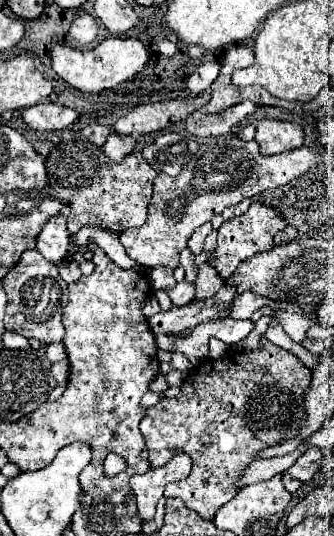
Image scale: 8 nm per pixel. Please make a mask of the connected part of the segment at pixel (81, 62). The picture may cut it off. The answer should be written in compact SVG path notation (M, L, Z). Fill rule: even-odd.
M107 38L91 50L73 50L69 46L55 44L51 48L53 70L81 92L101 92L119 86L139 74L149 62L149 50L137 38Z

